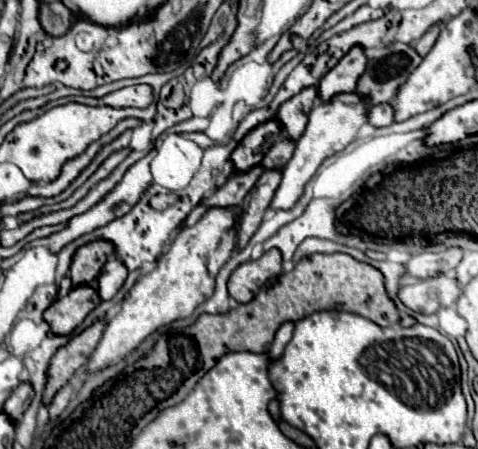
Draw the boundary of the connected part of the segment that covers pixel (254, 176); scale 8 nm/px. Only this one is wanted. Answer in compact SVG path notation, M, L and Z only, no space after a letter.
M258 164L256 168L250 168L248 172L236 172L224 186L220 186L216 192L206 196L206 206L238 206L244 202L244 196L252 190L252 186L258 182L264 168Z

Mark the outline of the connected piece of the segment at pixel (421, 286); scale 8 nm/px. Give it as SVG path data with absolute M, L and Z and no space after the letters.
M440 276L402 286L398 298L406 308L414 312L434 314L438 308L452 306L452 302L458 300L460 292L462 292L460 284L454 278Z

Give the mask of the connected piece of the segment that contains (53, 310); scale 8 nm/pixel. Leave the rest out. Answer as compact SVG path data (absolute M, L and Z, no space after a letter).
M82 284L72 288L64 298L58 298L54 304L50 304L44 312L44 320L48 320L50 330L54 334L70 334L98 304L98 290L88 284Z

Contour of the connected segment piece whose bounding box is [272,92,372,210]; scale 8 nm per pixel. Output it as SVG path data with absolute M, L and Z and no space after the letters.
M342 92L340 96L334 96L332 100L328 100L328 104L320 104L320 100L314 104L314 108L308 116L308 126L296 144L294 156L288 160L288 164L282 170L282 182L274 194L272 208L286 210L296 204L296 200L304 192L304 184L314 176L320 162L340 150L344 150L344 146L348 146L356 138L358 128L368 122L370 108L372 108L372 104L368 104L368 100L360 100L360 96L356 96L356 92L348 92L348 94Z

